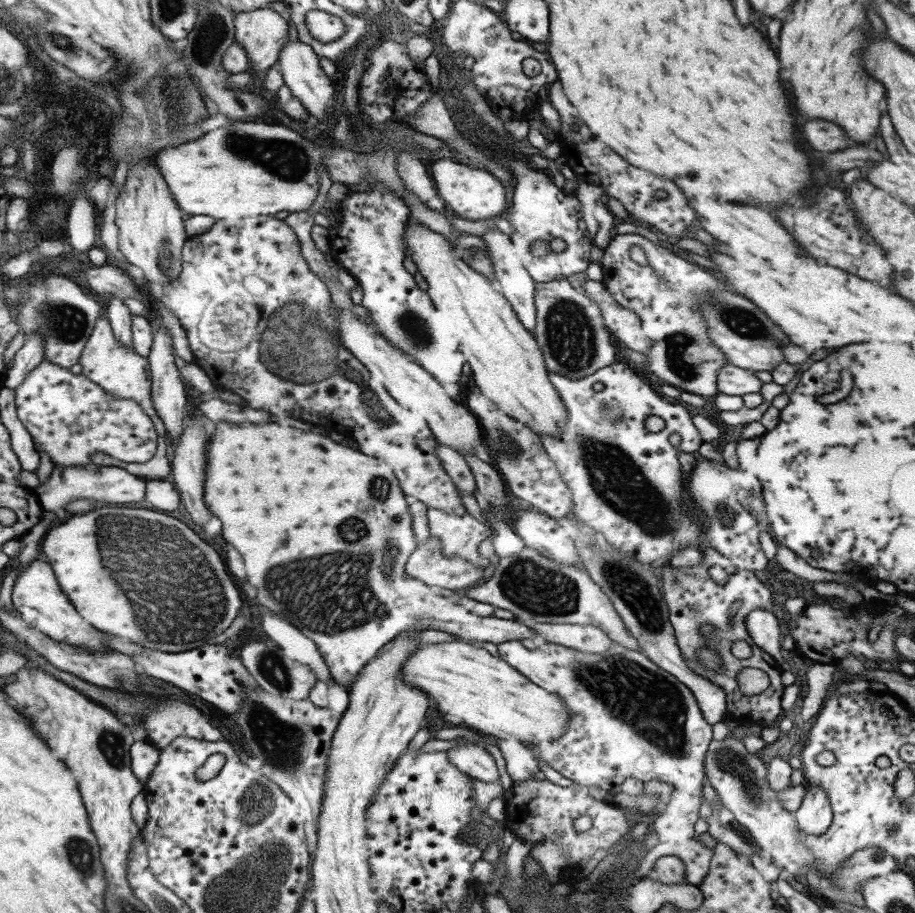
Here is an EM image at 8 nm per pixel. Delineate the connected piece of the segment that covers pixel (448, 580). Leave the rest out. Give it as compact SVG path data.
M430 536L409 556L405 573L428 586L458 590L480 580L484 568L463 558L446 558L441 549L441 540Z

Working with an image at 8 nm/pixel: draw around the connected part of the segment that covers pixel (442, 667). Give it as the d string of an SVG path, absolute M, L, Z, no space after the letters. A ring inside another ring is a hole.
M462 641L442 642L442 644L422 643L418 652L414 652L402 667L404 681L408 685L420 689L430 698L436 700L438 710L446 716L456 716L464 726L485 736L512 739L518 742L526 741L533 744L554 742L569 731L570 713L563 700L555 693L544 687L537 686L526 677L520 675L514 667L505 661L489 654L481 646L474 646Z

